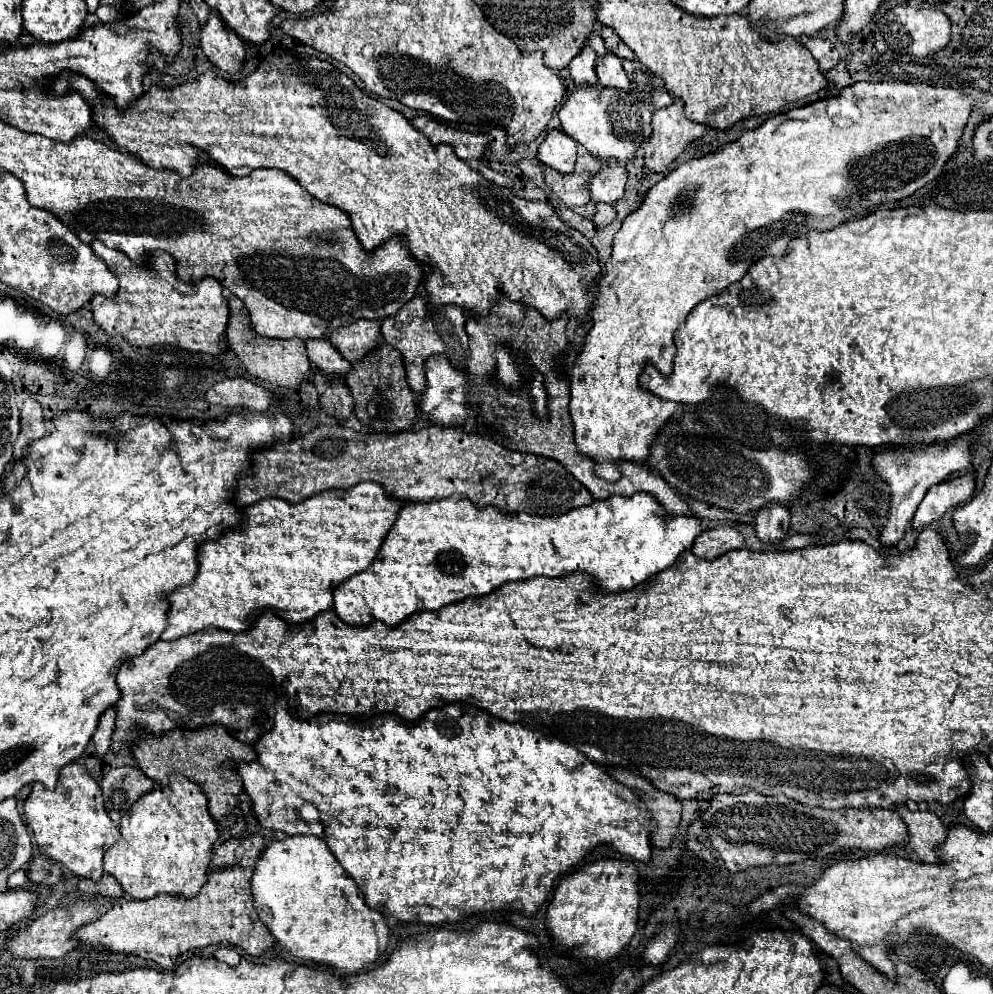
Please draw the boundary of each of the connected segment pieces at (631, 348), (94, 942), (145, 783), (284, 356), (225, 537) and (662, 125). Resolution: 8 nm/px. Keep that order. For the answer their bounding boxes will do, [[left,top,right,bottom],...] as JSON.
[[570,82,972,482],[74,834,274,968],[100,768,154,824],[226,296,310,390],[162,482,406,640],[644,98,704,172]]

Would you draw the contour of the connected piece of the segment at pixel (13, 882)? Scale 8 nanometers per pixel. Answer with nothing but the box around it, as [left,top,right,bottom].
[8,868,28,888]

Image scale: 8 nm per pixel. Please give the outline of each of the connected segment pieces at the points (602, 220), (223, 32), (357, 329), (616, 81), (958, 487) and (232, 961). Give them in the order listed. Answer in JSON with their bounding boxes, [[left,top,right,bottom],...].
[[594,204,616,226],[200,10,246,72],[326,320,382,362],[596,52,628,90],[912,474,974,530],[214,948,240,966]]

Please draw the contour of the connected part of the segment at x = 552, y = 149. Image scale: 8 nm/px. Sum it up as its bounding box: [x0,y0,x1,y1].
[536,130,576,172]

